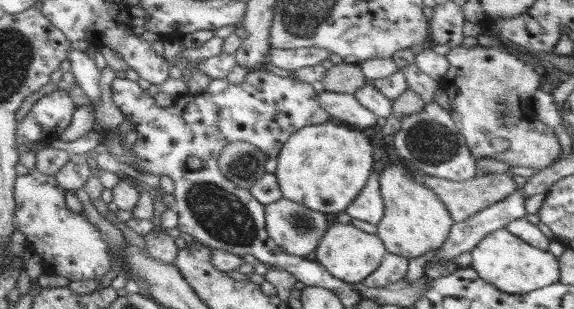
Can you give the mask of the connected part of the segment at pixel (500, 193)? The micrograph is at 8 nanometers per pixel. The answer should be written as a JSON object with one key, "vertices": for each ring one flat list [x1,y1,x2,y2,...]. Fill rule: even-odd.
{"vertices":[[397,158,384,167,379,175,384,214,374,231,387,253,404,258,416,258,438,249,447,240,451,226,466,220,492,203,509,197,518,189,509,173,477,175,466,182,458,182,418,174,409,170]]}

